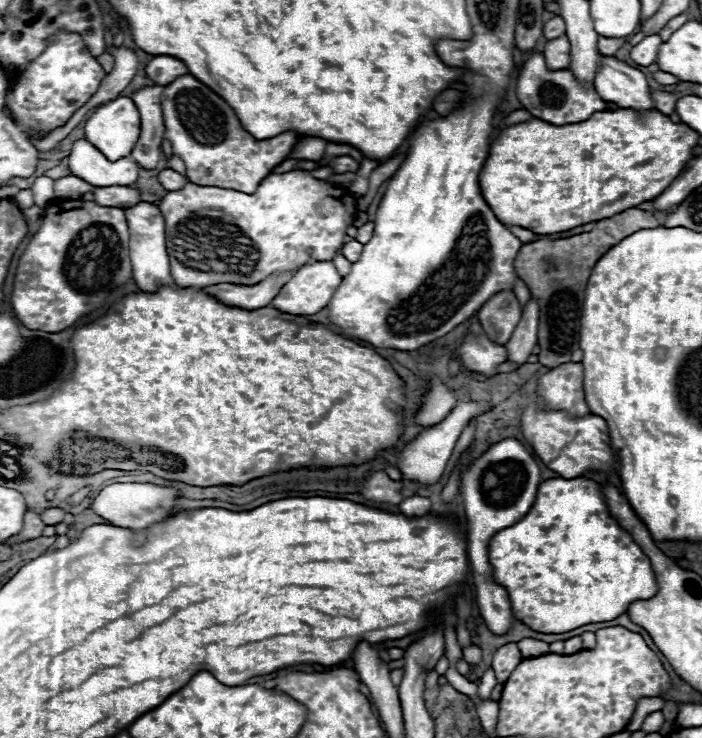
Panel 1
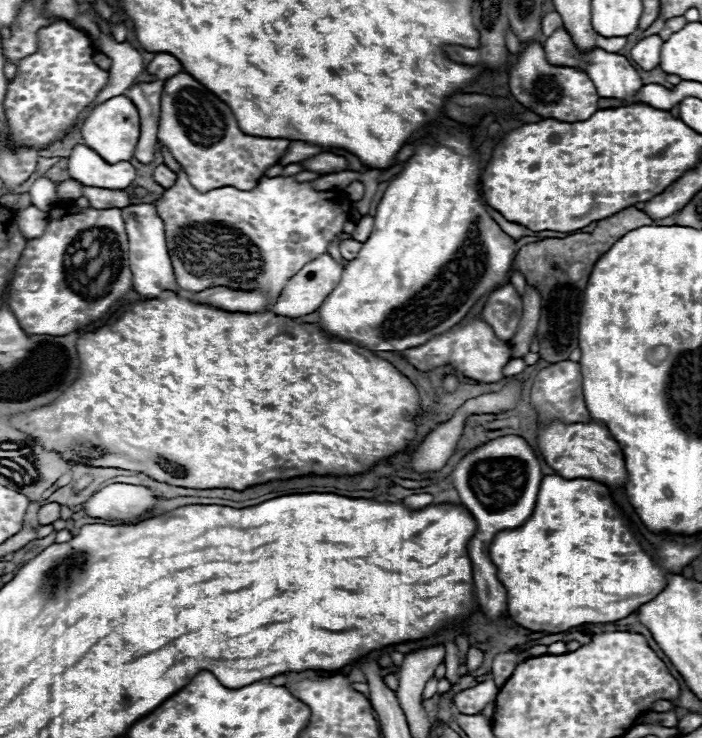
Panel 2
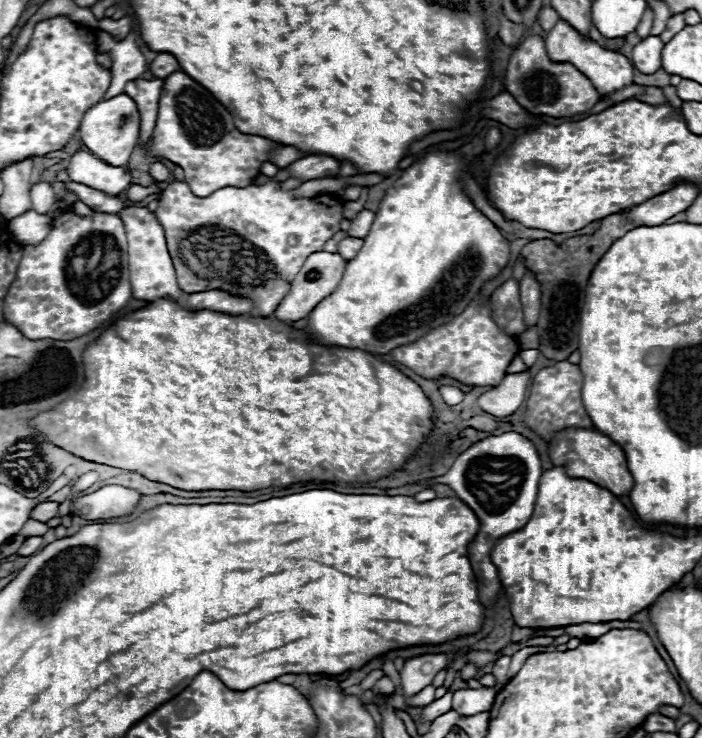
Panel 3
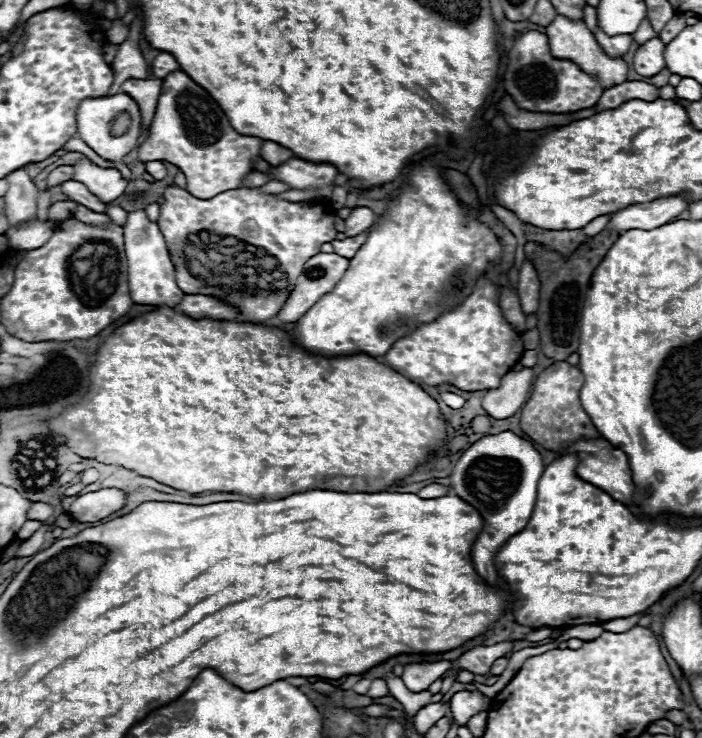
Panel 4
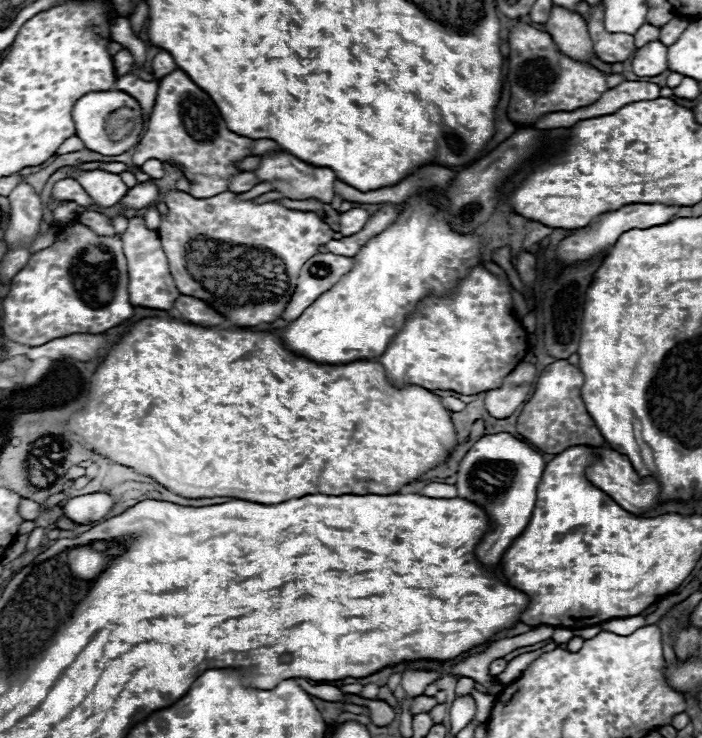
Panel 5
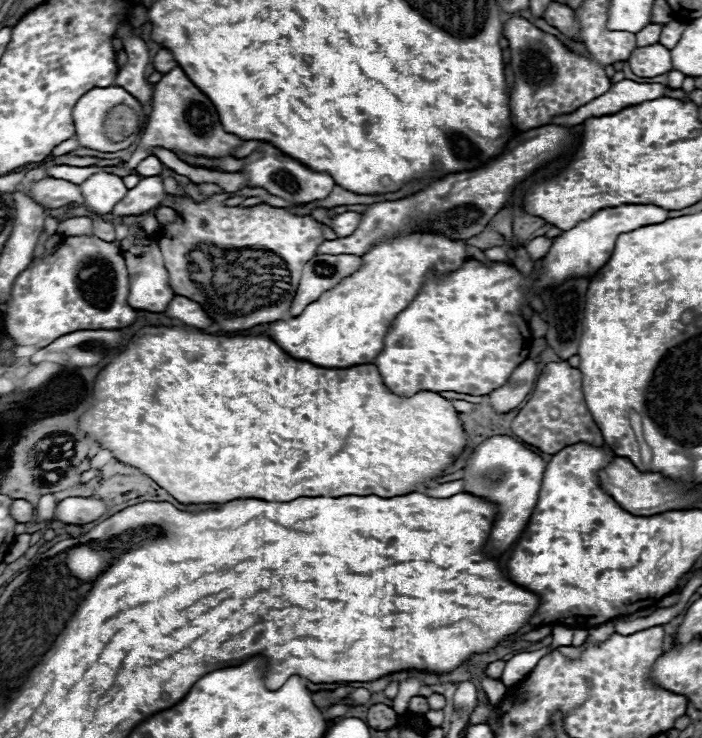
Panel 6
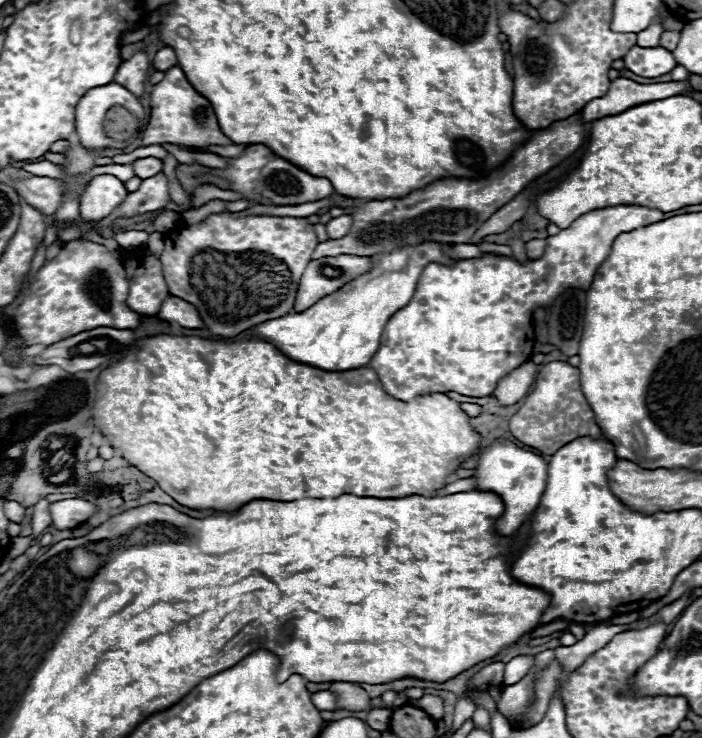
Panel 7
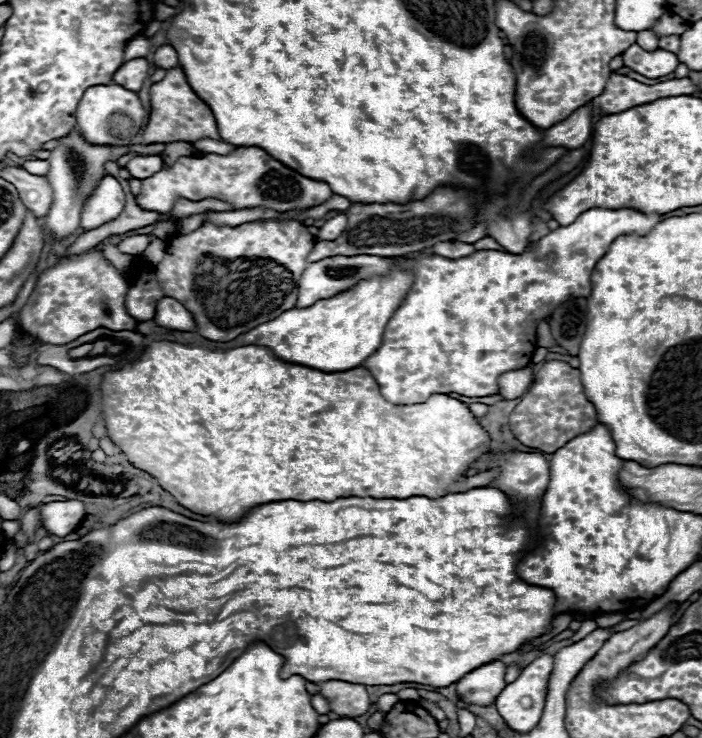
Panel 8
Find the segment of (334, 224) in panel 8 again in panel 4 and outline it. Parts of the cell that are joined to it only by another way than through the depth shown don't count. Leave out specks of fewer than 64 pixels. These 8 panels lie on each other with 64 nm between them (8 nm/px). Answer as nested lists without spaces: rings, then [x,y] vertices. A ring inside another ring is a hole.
[[[354,208],[352,212],[350,212],[350,216],[344,220],[346,222],[346,230],[344,230],[344,234],[346,236],[354,236],[354,234],[360,234],[362,230],[368,230],[372,224],[374,224],[374,220],[376,220],[376,216],[374,216],[374,212],[370,210],[370,208]]]

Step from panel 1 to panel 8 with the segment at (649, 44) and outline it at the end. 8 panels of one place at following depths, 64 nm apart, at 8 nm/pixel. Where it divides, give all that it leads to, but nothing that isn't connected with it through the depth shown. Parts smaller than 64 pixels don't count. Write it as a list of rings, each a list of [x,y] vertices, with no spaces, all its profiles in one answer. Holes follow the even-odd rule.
[[[638,44],[630,46],[624,54],[624,66],[632,68],[634,72],[646,76],[646,78],[660,78],[660,76],[668,76],[676,70],[676,66],[680,64],[676,54],[670,54],[666,50],[654,50],[654,52],[646,52],[642,50]]]

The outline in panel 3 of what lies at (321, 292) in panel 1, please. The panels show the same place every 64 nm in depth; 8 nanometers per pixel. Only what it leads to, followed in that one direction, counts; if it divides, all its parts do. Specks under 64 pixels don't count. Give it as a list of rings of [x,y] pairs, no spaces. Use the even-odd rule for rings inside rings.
[[[316,252],[312,254],[302,270],[298,272],[298,276],[294,278],[294,282],[290,284],[290,292],[286,294],[286,298],[280,302],[278,310],[274,312],[274,318],[282,320],[282,322],[294,322],[294,320],[300,320],[300,318],[306,318],[310,314],[310,310],[322,300],[326,298],[328,294],[334,292],[334,288],[338,286],[340,278],[342,278],[342,272],[346,268],[346,260],[340,256],[340,254],[332,254],[332,252]]]

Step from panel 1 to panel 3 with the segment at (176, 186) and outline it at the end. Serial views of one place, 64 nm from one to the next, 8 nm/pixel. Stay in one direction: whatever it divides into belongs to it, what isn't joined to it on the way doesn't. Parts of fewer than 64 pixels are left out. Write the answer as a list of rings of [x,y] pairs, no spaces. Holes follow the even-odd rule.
[[[162,162],[150,164],[150,174],[152,174],[152,178],[154,178],[156,182],[164,182],[164,180],[168,180],[168,176],[170,176],[168,168],[166,168]]]

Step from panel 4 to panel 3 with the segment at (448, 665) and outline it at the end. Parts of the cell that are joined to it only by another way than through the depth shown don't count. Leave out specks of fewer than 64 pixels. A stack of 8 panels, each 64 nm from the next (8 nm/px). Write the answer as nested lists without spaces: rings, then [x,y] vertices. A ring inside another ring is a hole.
[[[436,654],[436,656],[420,656],[420,658],[412,658],[412,660],[406,660],[400,676],[402,676],[402,692],[406,696],[412,696],[412,694],[418,694],[422,688],[430,686],[434,676],[444,670],[448,666],[448,658],[442,656],[442,654]]]

